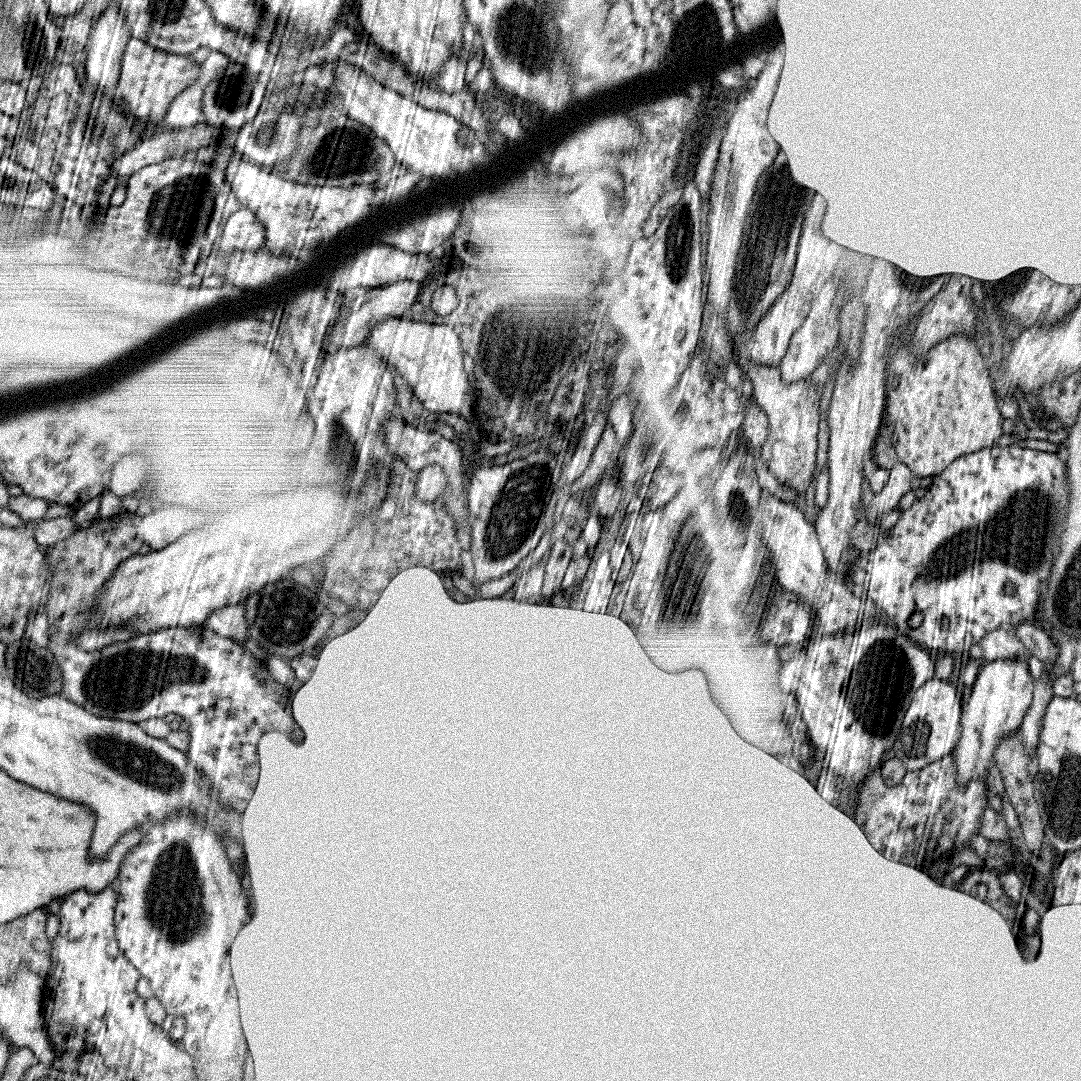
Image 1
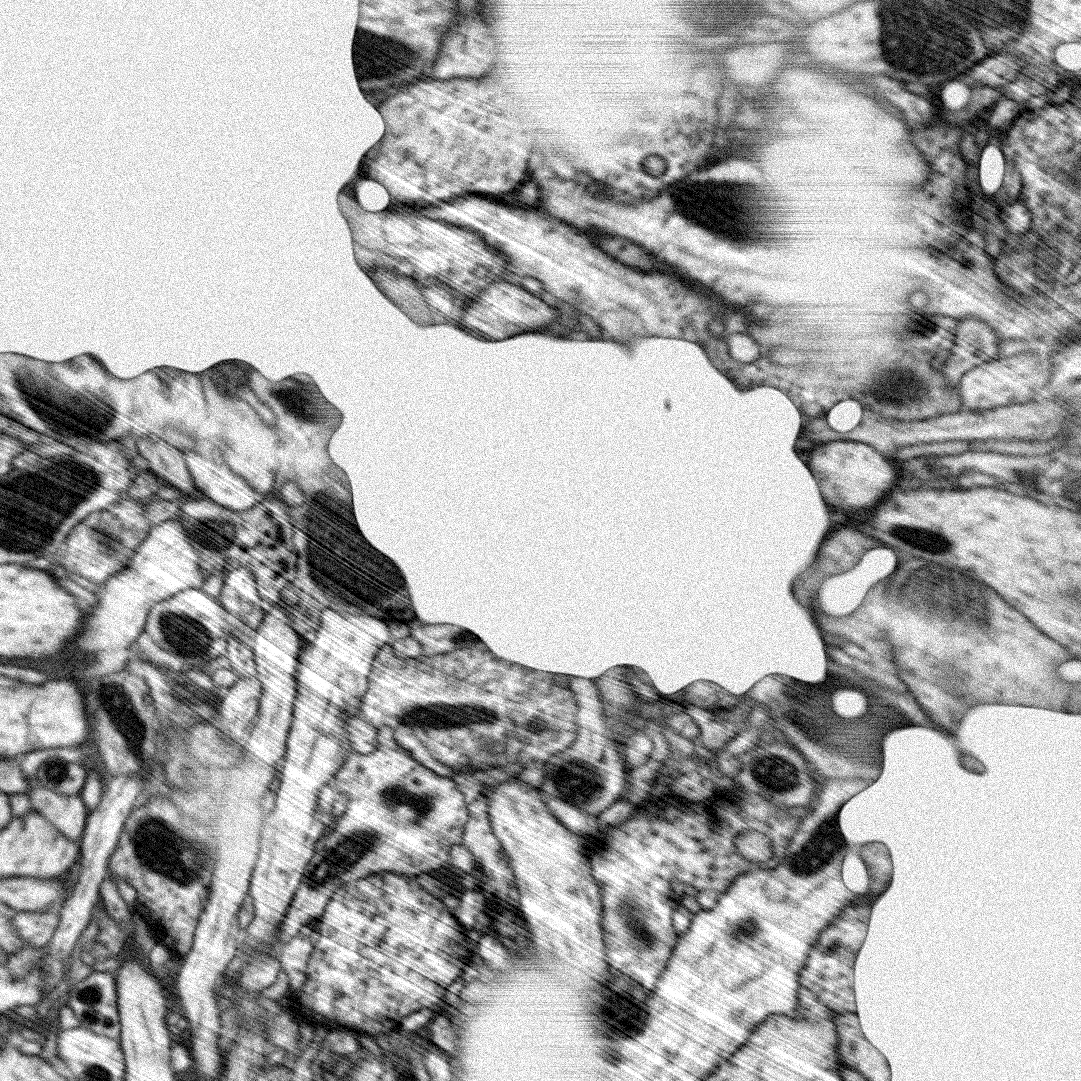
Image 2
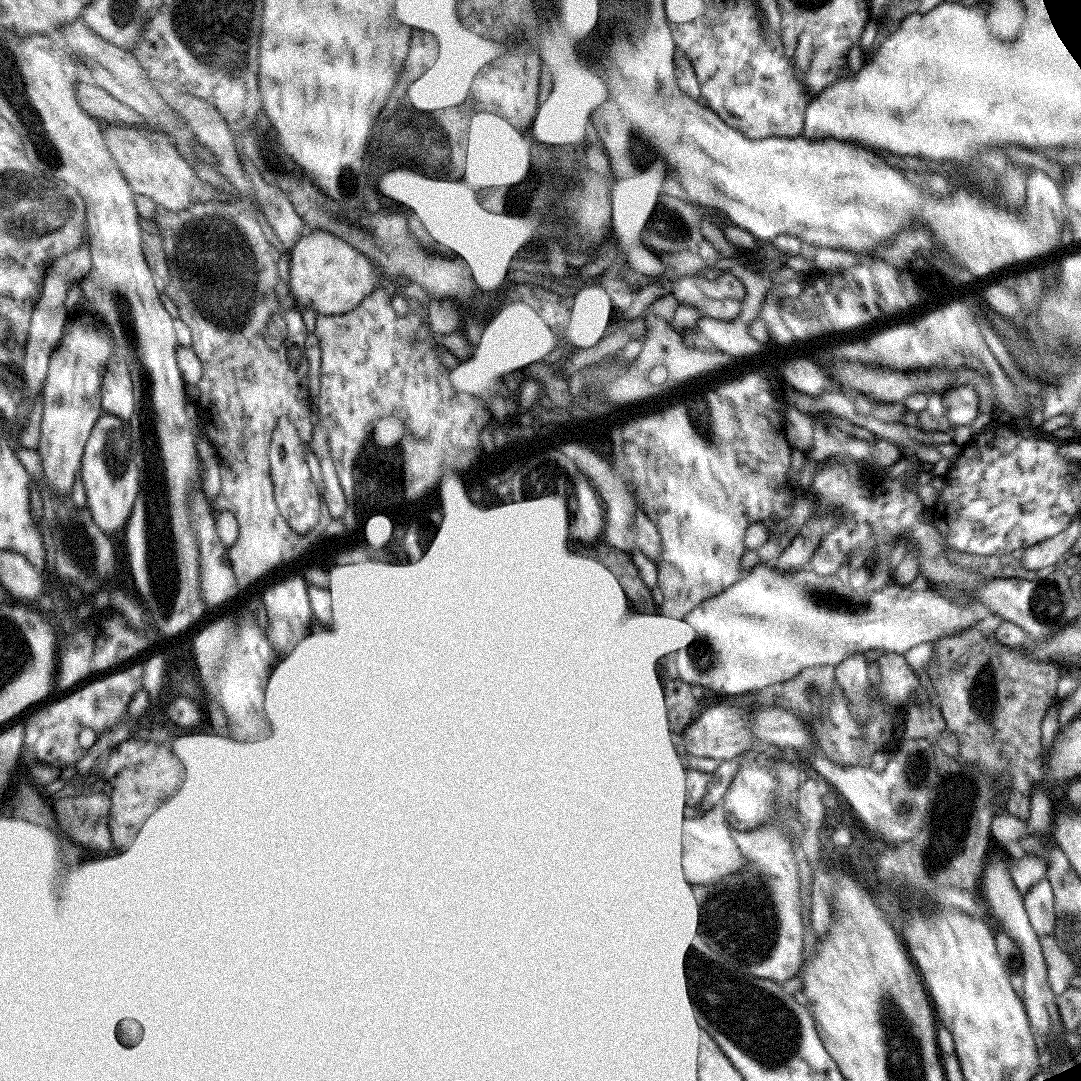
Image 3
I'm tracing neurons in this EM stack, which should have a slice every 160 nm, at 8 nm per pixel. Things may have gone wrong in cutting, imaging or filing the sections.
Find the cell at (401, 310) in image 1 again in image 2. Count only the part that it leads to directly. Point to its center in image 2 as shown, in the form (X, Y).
(362, 736)

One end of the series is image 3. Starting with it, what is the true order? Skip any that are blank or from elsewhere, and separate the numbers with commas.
3, 2, 1

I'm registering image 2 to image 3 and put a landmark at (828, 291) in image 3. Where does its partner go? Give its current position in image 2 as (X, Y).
(659, 901)

